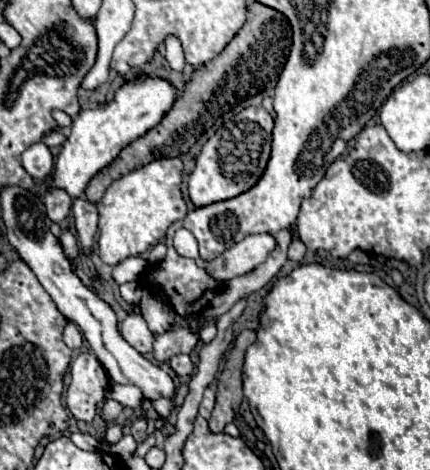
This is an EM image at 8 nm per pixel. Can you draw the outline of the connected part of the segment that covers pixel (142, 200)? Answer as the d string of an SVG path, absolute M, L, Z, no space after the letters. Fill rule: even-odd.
M157 159L149 165L135 169L109 185L103 199L97 203L99 209L99 257L107 265L141 255L143 251L157 245L171 223L187 215L187 203L181 193L183 163L181 159Z

